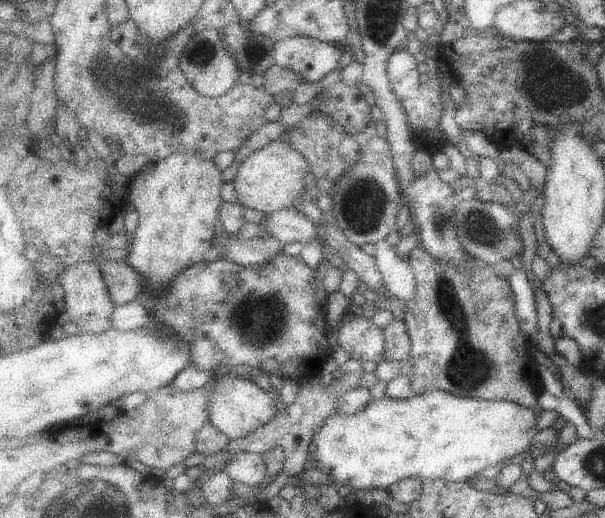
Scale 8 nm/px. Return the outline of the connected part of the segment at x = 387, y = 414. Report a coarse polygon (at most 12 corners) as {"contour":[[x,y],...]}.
{"contour":[[440,389],[316,433],[337,486],[463,483],[527,452],[539,414]]}

